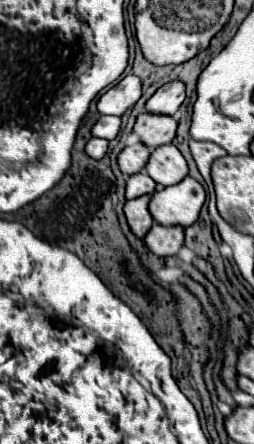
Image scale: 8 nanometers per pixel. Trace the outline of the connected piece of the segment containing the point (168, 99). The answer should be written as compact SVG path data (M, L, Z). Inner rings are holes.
M180 80L168 82L156 90L156 94L146 102L146 110L152 114L174 114L186 98L186 84Z

